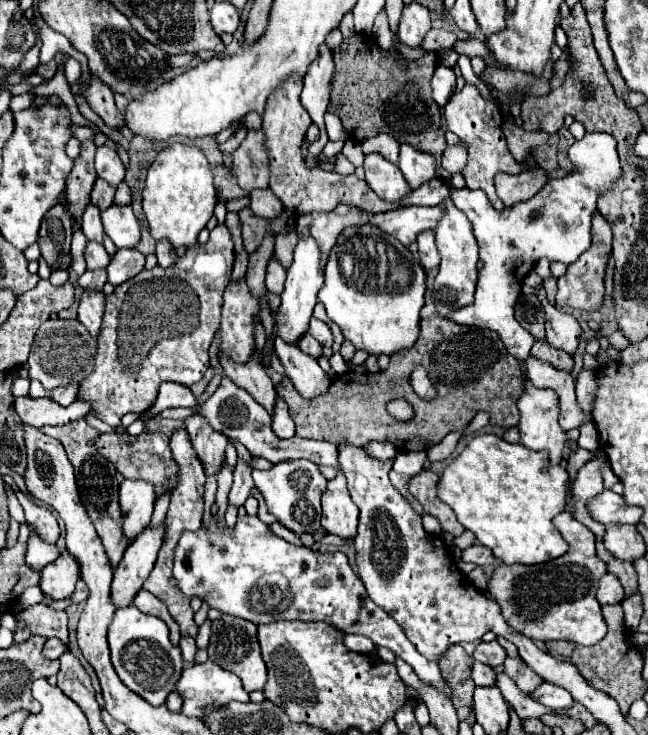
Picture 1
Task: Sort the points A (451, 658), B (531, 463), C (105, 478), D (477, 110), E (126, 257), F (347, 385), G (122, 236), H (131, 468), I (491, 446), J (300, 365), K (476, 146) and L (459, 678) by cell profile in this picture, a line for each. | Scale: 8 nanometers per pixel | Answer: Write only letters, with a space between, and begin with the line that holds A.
A L
B I
C
D K
E
F
G
H
J

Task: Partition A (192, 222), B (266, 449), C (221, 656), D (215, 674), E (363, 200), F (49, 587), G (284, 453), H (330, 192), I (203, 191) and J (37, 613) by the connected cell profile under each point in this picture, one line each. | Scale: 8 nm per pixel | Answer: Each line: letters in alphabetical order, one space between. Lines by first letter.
A I
B G
C
D
E H
F
J

